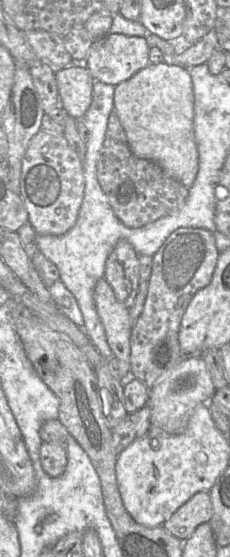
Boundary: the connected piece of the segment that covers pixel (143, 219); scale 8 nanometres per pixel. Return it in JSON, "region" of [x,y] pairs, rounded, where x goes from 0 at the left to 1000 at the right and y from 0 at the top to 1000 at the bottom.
{"region":[[[500,197],[474,208],[422,293],[422,318],[509,391],[561,409],[609,409],[700,390],[770,382],[822,352],[822,338],[735,318],[683,293],[578,276]]]}

